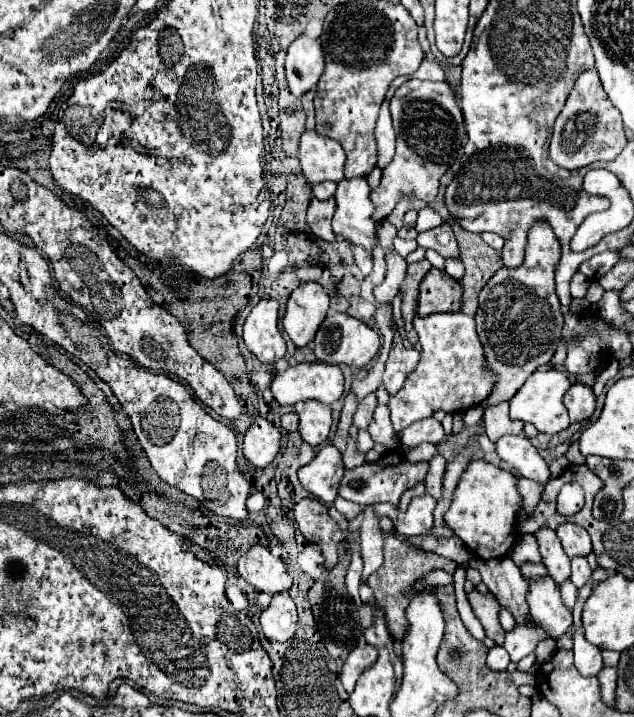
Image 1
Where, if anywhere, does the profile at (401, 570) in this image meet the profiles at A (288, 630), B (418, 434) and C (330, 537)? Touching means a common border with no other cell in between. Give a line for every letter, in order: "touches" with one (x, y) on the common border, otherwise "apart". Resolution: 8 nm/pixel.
A: apart
B: apart
C: apart

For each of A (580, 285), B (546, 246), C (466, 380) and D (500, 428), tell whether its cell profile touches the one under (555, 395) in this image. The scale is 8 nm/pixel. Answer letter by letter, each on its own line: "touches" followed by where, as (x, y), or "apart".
A: apart
B: touches (525, 381)
C: apart
D: touches (511, 418)

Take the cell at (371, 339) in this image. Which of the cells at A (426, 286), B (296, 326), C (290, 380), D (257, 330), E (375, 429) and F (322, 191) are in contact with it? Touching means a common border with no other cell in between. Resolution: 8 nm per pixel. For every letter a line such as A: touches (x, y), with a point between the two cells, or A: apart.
A: apart
B: touches (319, 327)
C: touches (329, 362)
D: apart
E: apart
F: apart

